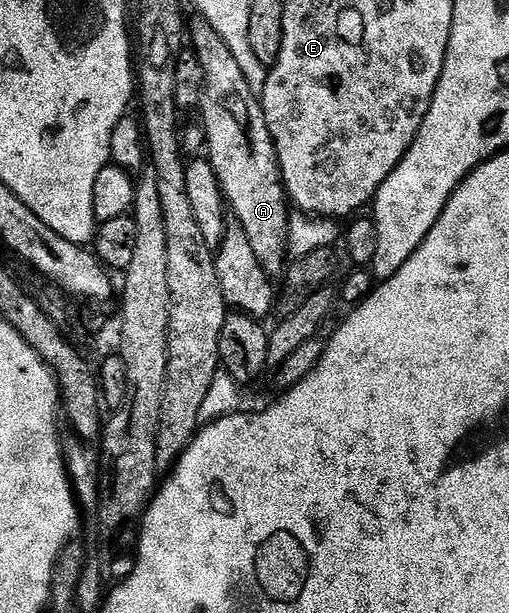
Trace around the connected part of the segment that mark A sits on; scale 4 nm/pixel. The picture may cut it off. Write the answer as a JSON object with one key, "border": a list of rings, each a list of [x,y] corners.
{"border":[[[196,16],[193,19],[193,22],[192,19],[190,22],[190,48],[198,56],[198,64],[204,77],[202,100],[198,107],[198,115],[200,114],[198,122],[204,131],[206,157],[218,176],[218,184],[224,193],[227,209],[231,217],[238,224],[242,224],[250,240],[250,248],[254,248],[254,256],[258,256],[258,264],[262,264],[262,268],[270,276],[283,275],[290,258],[288,252],[290,199],[284,189],[284,178],[280,175],[276,145],[270,136],[264,110],[260,107],[257,91],[252,90],[246,76],[242,76],[242,67],[238,64],[238,60],[234,60],[234,52],[226,48],[226,40],[222,40],[222,36],[218,36],[218,32],[214,32],[214,28],[204,18]]]}

